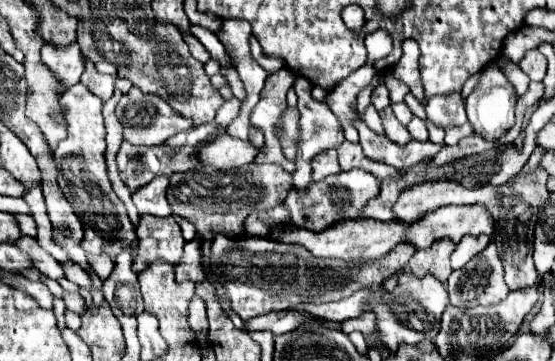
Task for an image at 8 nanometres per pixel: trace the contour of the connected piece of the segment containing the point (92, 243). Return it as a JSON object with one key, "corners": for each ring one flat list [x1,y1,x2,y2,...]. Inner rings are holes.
{"corners":[[78,83,60,95,60,107,68,121,68,135,58,143,58,149,54,151,54,161,58,167,58,185,84,225,86,235,82,247,90,253,106,251,114,259,126,243,136,241,136,233,134,225,126,215,126,207,114,193,106,175,102,99,96,97,82,83]]}

